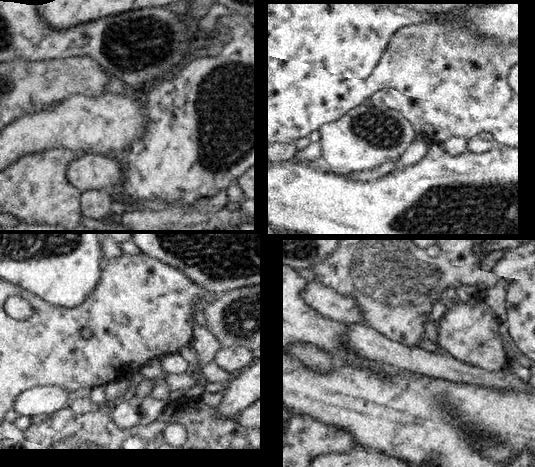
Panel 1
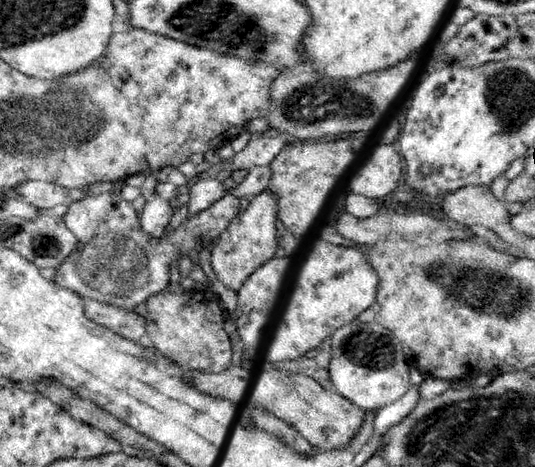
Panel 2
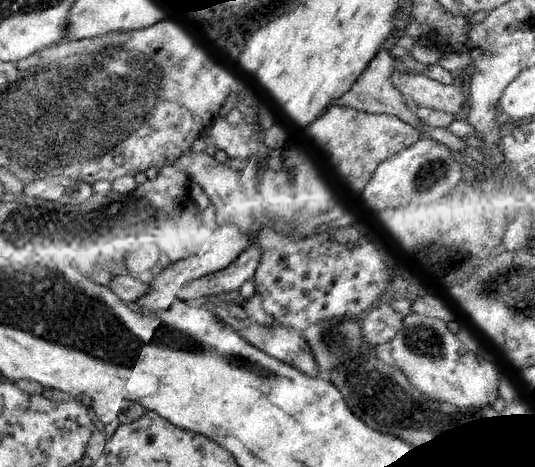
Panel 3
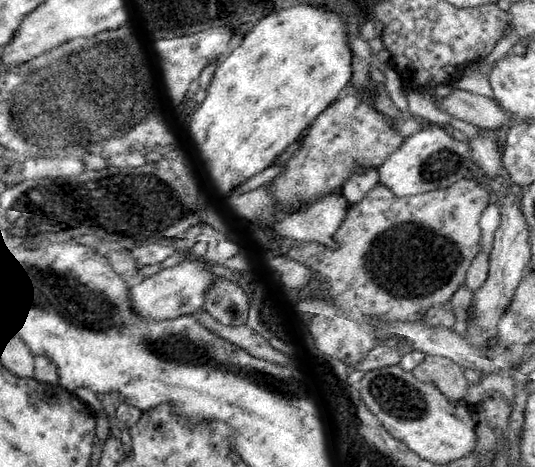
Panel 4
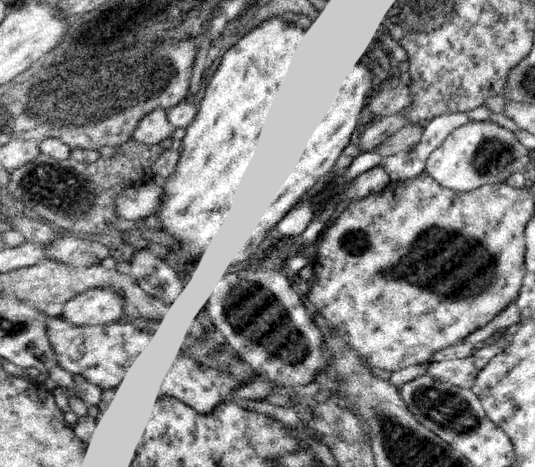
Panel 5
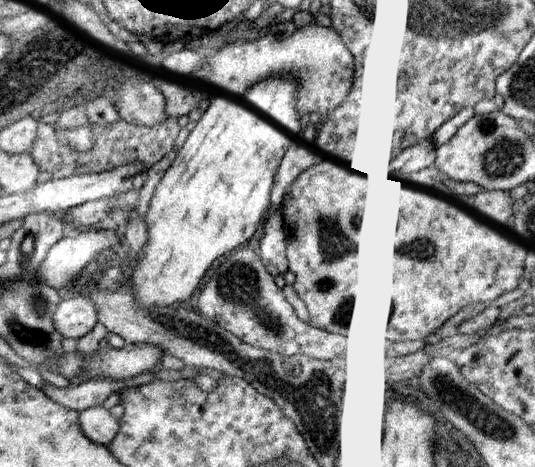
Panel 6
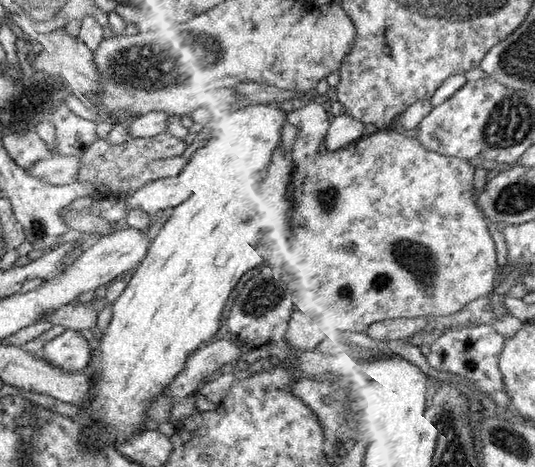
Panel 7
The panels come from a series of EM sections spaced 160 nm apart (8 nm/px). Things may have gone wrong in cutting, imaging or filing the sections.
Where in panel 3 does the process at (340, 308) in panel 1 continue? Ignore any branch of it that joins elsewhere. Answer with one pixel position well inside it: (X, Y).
(228, 280)

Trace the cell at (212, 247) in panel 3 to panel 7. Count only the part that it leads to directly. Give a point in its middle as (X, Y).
(70, 352)

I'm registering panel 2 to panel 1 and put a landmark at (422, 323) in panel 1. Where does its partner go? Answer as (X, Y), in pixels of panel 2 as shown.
(148, 322)

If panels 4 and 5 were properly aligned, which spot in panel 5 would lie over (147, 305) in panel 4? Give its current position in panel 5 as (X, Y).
(102, 305)

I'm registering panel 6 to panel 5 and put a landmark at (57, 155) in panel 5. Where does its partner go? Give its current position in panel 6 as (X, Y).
(71, 150)

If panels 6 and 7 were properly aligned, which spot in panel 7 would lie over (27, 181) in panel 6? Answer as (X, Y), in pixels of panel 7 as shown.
(41, 211)

